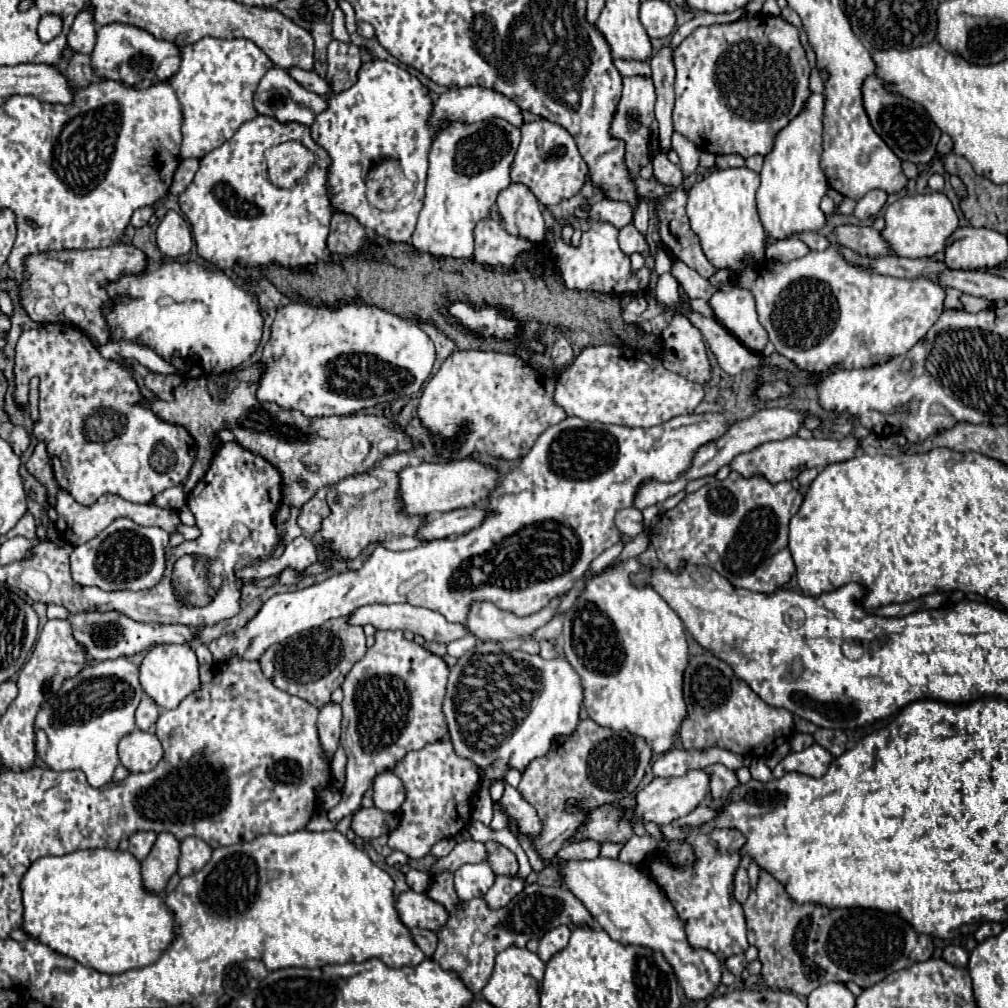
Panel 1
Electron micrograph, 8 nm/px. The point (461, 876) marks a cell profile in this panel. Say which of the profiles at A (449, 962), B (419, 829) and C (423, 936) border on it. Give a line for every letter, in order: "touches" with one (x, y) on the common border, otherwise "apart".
A: touches (457, 894)
B: apart
C: apart

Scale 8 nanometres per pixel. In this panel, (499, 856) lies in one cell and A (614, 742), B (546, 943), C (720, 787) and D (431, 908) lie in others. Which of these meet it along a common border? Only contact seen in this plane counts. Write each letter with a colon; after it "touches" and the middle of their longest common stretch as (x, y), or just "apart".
A: apart
B: apart
C: apart
D: apart

